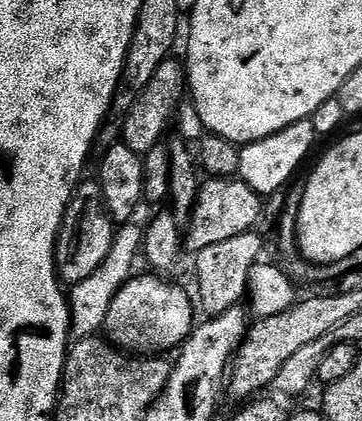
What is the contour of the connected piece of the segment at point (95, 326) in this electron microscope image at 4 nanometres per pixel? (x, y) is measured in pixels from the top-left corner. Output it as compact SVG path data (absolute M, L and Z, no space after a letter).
M123 225L115 233L112 252L104 260L104 264L100 264L100 268L96 268L96 272L92 272L92 276L88 276L88 280L80 280L69 287L71 339L95 337L105 327L108 308L112 308L112 300L116 296L116 292L120 292L123 284L130 281L135 273L134 261L137 258L139 260L140 251L143 249L144 230L141 225L139 227L134 225Z

